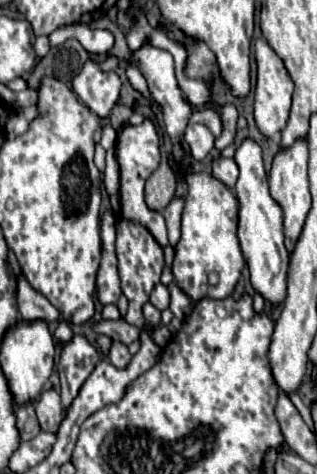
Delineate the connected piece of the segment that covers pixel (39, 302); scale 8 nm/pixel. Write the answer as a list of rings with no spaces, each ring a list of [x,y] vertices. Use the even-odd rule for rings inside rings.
[[[18,276],[18,312],[22,320],[56,322],[60,318],[60,312],[40,292],[36,292],[24,276]]]

